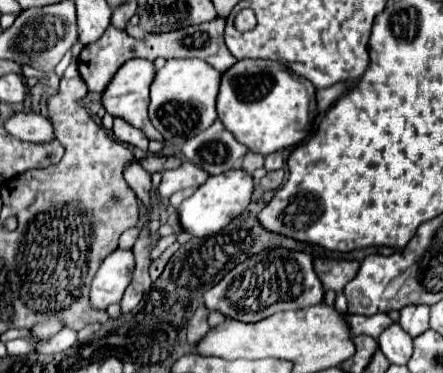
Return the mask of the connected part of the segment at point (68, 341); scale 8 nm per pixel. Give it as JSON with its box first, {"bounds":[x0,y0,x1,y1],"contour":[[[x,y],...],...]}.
{"bounds":[36,329,76,355],"contour":[[[62,329],[60,333],[52,335],[50,339],[36,344],[36,352],[47,355],[56,355],[70,349],[76,343],[76,333],[72,329]]]}

